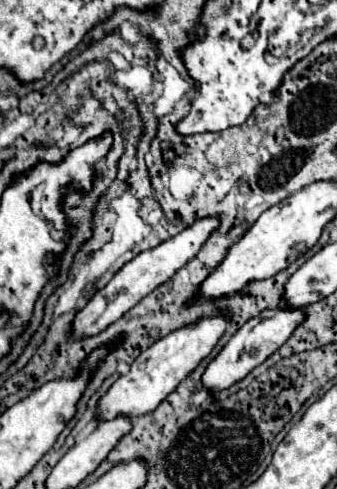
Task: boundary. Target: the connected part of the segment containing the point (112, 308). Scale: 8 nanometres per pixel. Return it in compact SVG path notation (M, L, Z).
M217 215L201 217L193 225L183 229L179 235L163 241L161 245L157 245L149 251L139 253L135 259L131 259L127 265L123 265L101 291L97 291L91 297L91 301L85 305L85 309L81 309L75 315L75 321L73 321L75 333L79 333L79 337L89 337L89 335L95 335L95 333L101 333L103 329L107 329L123 313L127 313L133 305L137 305L145 295L149 295L155 287L159 287L161 283L171 279L173 273L179 271L189 259L193 259L197 255L197 251L201 249L201 245L209 239L209 235L215 229L219 229L219 225L221 225L221 219Z

